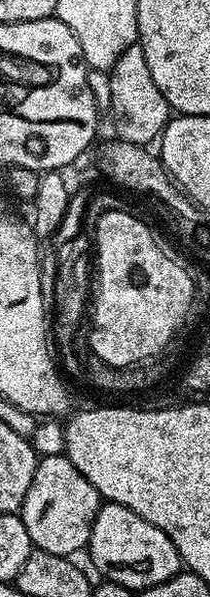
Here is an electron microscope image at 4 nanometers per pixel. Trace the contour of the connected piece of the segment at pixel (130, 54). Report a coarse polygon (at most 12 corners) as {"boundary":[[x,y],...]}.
{"boundary":[[144,50],[108,69],[116,137],[150,145],[171,119]]}

